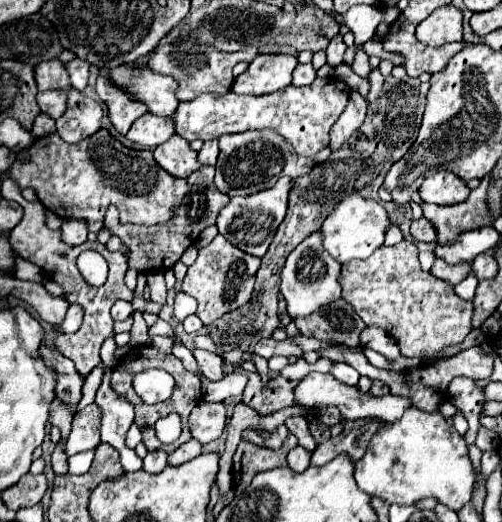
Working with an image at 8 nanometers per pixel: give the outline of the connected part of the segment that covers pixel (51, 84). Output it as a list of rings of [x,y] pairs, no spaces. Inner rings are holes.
[[[46,60],[34,68],[38,90],[70,90],[70,76],[66,72],[64,62]]]

